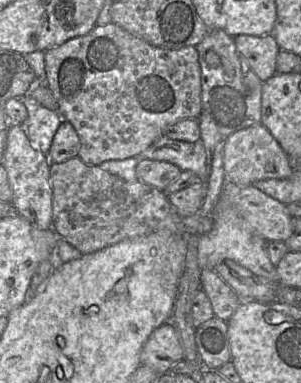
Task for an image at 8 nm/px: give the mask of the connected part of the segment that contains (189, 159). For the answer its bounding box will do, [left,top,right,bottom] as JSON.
[135,136,207,182]

